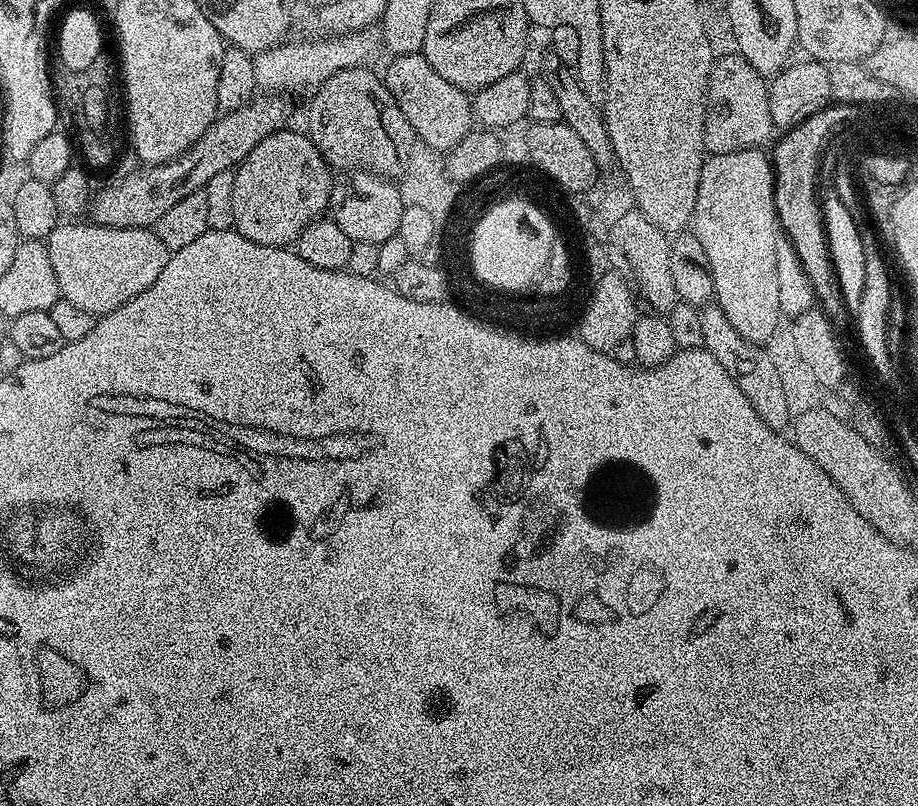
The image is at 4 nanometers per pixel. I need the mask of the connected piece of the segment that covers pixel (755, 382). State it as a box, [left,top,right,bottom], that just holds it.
[699,302,790,429]

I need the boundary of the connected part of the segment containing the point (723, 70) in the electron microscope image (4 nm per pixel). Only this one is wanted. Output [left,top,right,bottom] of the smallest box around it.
[702,50,773,156]

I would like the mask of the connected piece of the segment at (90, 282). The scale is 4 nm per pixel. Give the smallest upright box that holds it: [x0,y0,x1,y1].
[47,222,170,318]

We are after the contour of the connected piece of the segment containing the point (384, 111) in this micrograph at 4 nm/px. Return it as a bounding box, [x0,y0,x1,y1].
[306,66,413,178]

